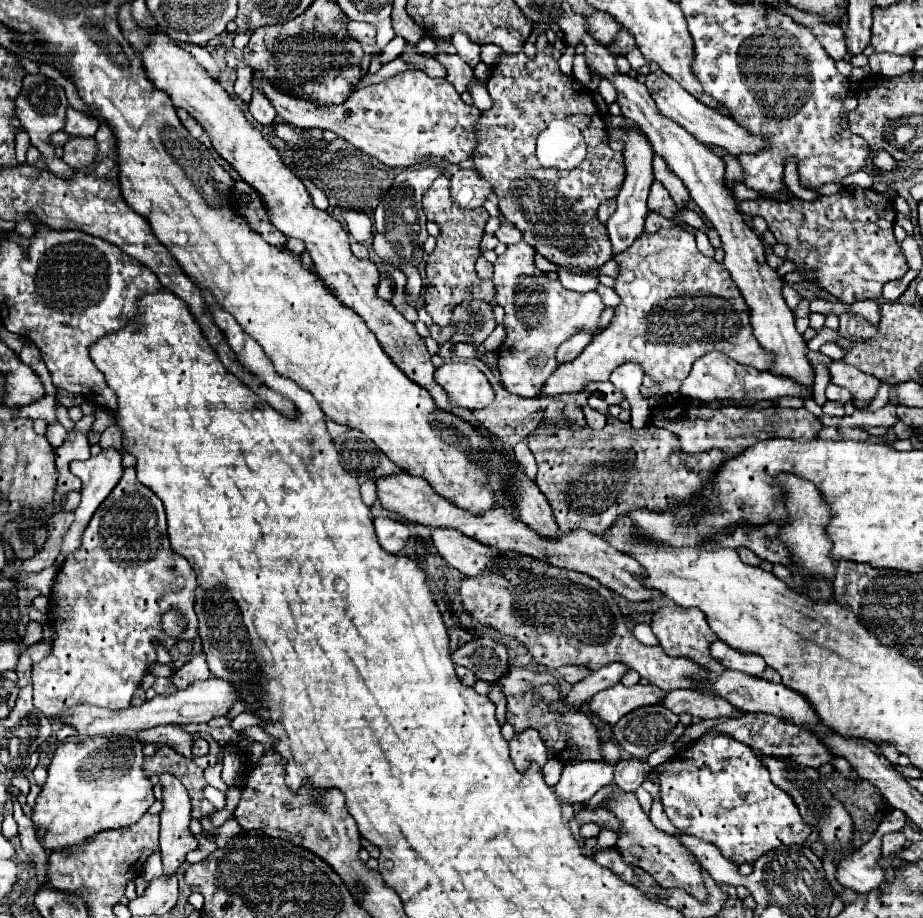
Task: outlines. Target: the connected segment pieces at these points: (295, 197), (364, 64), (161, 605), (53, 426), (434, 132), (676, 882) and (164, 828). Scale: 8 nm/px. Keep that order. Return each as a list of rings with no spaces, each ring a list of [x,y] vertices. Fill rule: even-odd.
[[[151,34],[147,48],[143,50],[143,64],[149,80],[163,90],[171,100],[175,108],[187,110],[209,134],[213,142],[213,150],[227,160],[239,174],[241,180],[245,180],[263,200],[265,210],[269,214],[271,224],[279,228],[285,236],[299,238],[305,242],[307,252],[313,258],[315,272],[325,282],[325,286],[335,294],[335,298],[357,312],[369,326],[369,330],[377,336],[383,352],[391,358],[391,362],[405,374],[409,380],[425,388],[435,404],[455,416],[461,416],[463,420],[473,422],[473,426],[481,428],[473,420],[471,412],[461,412],[461,408],[453,408],[449,400],[445,400],[445,394],[441,392],[441,386],[433,380],[435,366],[431,362],[431,354],[427,352],[425,340],[417,334],[415,324],[407,322],[405,316],[387,300],[377,296],[379,286],[379,268],[371,260],[359,260],[349,250],[349,232],[327,212],[317,210],[311,202],[309,192],[305,190],[303,182],[283,164],[277,150],[263,138],[263,134],[247,120],[243,110],[237,106],[233,98],[221,88],[219,82],[215,82],[197,62],[195,58],[179,48],[175,40],[171,40],[167,34]]]
[[[349,22],[347,24],[349,28],[349,38],[351,40],[357,40],[365,52],[359,68],[361,68],[361,78],[367,76],[367,70],[369,70],[369,64],[371,64],[371,56],[377,52],[377,44],[375,44],[375,26],[371,24],[363,24],[363,22]]]
[[[125,468],[119,484],[87,524],[81,536],[81,546],[65,560],[53,582],[47,624],[55,632],[55,638],[51,654],[39,664],[33,664],[31,682],[35,708],[47,718],[57,718],[57,712],[63,712],[69,704],[93,704],[111,710],[127,708],[135,688],[141,684],[141,678],[149,672],[149,666],[157,662],[155,640],[167,650],[177,644],[177,638],[169,638],[161,630],[161,616],[167,610],[175,608],[185,616],[187,630],[181,638],[195,640],[195,588],[197,580],[191,564],[169,546],[163,502],[135,478],[135,468]]]
[[[51,422],[51,424],[47,426],[47,438],[49,438],[51,446],[59,448],[59,446],[65,442],[65,436],[67,436],[67,430],[65,430],[59,422]]]
[[[423,70],[401,72],[401,74],[389,78],[381,84],[371,84],[367,88],[355,90],[343,104],[331,104],[331,106],[317,104],[311,100],[303,100],[303,98],[289,96],[285,92],[279,92],[259,72],[253,72],[251,84],[255,90],[259,90],[265,98],[271,100],[277,114],[283,116],[291,126],[333,130],[337,136],[347,140],[353,148],[361,150],[365,156],[377,158],[379,162],[393,166],[393,168],[409,168],[409,166],[419,166],[425,162],[435,162],[435,164],[445,162],[449,166],[461,164],[463,160],[471,158],[475,148],[477,148],[475,128],[477,128],[477,120],[479,120],[481,112],[475,106],[467,106],[445,78],[431,78]]]
[[[623,792],[615,798],[609,798],[609,800],[605,800],[605,806],[623,824],[623,832],[619,834],[617,846],[619,846],[619,852],[621,852],[621,856],[627,864],[643,868],[663,888],[683,888],[685,892],[689,892],[697,900],[701,900],[701,902],[707,900],[705,884],[703,884],[703,878],[701,878],[701,866],[699,866],[697,858],[675,836],[669,836],[669,834],[661,832],[659,828],[655,828],[651,824],[651,820],[641,810],[633,792]]]
[[[169,774],[159,776],[163,788],[161,810],[161,858],[167,876],[177,874],[187,852],[197,848],[197,838],[189,832],[191,800],[185,786]]]

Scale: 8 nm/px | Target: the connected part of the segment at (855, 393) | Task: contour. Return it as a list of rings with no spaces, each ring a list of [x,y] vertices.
[[[843,360],[831,362],[829,372],[831,372],[833,384],[845,386],[851,392],[851,398],[853,398],[853,404],[857,410],[865,410],[873,402],[877,388],[881,384],[875,376],[865,374],[865,372],[845,364]]]

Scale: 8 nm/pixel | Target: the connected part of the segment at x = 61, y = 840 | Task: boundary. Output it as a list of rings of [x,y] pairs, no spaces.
[[[93,736],[81,742],[61,744],[49,764],[49,776],[41,794],[33,806],[33,824],[43,830],[41,844],[49,852],[65,852],[75,846],[83,846],[93,840],[103,830],[119,830],[135,824],[155,802],[153,786],[145,776],[143,764],[143,744],[131,736]]]

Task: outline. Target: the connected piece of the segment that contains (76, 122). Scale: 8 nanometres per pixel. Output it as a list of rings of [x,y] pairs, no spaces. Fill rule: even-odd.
[[[69,108],[69,112],[67,112],[67,122],[65,122],[65,132],[67,132],[67,134],[93,138],[95,132],[97,132],[97,128],[99,128],[97,118],[89,116],[89,114],[85,114],[85,112],[79,112],[79,110]]]

